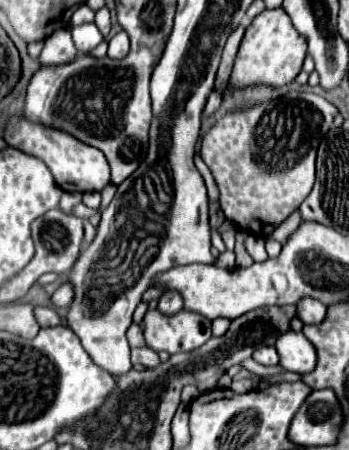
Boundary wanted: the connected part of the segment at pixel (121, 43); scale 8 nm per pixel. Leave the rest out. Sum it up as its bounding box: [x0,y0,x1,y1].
[107,30,130,58]

